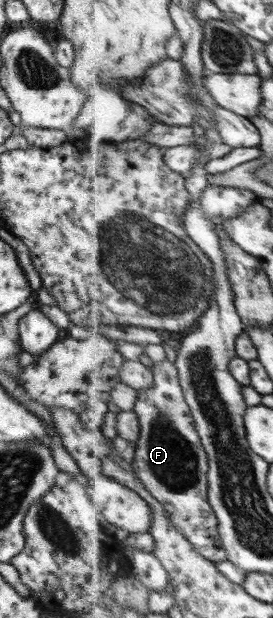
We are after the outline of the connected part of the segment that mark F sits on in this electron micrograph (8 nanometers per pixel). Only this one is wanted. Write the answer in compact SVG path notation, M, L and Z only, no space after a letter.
M156 362L154 388L141 389L133 410L140 422L140 440L132 467L151 494L165 505L172 524L210 561L223 562L229 554L223 545L217 512L209 502L209 457L186 402L176 362Z

